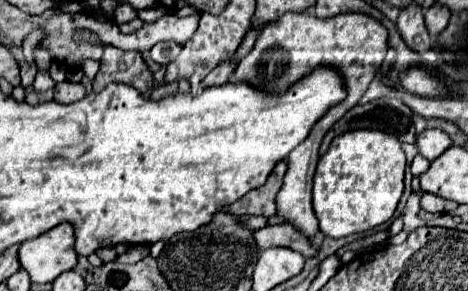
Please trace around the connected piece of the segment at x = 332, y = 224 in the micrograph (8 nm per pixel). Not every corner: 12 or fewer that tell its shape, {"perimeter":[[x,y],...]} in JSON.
{"perimeter":[[378,130],[336,136],[314,176],[320,232],[388,222],[406,156]]}

